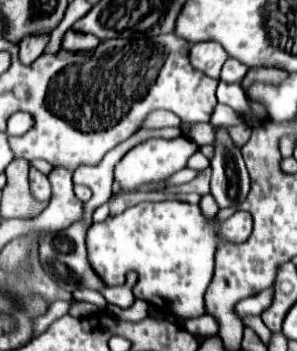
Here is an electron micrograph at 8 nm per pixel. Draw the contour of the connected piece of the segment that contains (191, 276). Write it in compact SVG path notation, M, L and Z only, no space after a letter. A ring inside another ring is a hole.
M182 201L140 203L102 223L92 223L86 235L88 259L106 285L124 285L130 271L138 273L134 295L152 303L160 313L166 309L178 317L200 317L204 293L214 273L214 251L220 239L244 243L252 233L252 217L236 211L228 221L206 221L198 205Z

